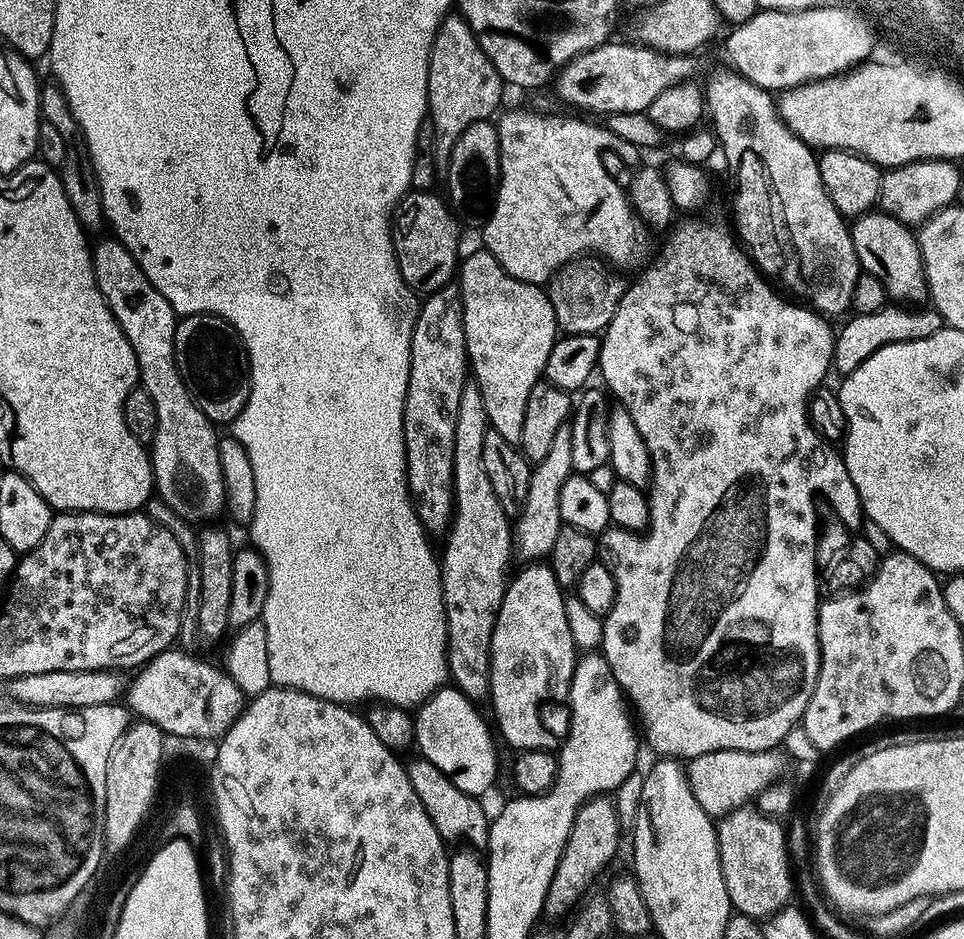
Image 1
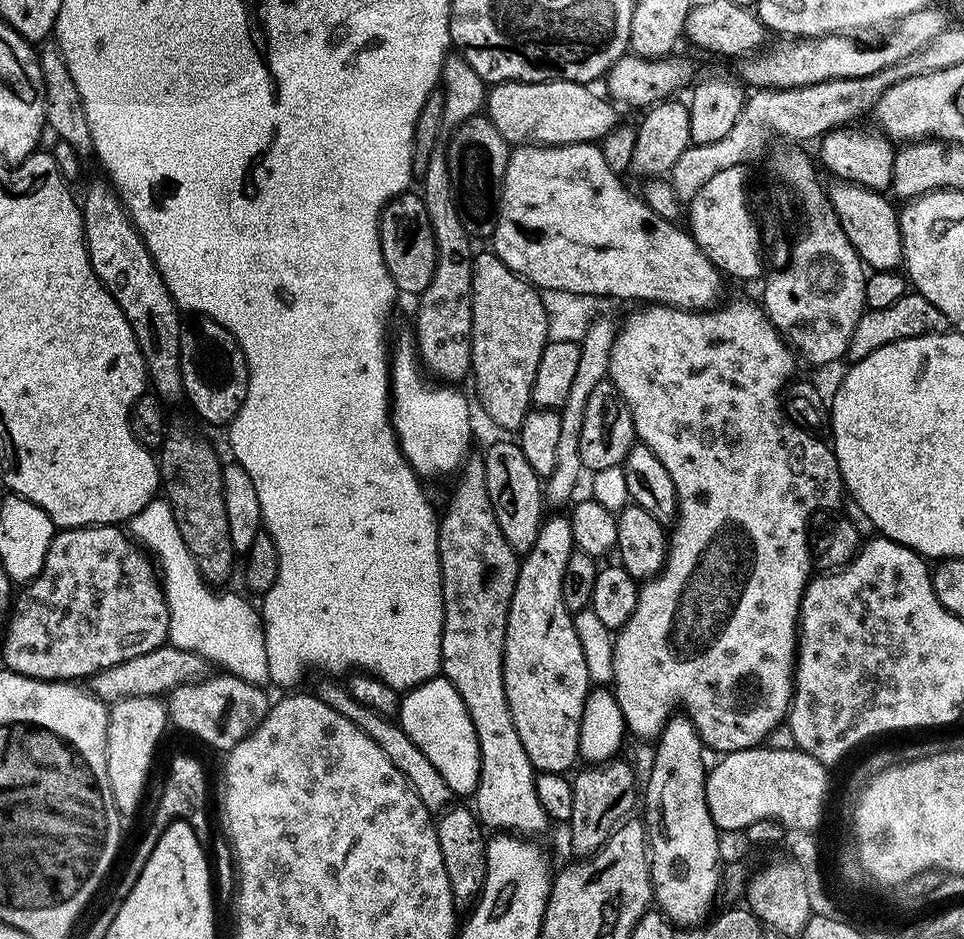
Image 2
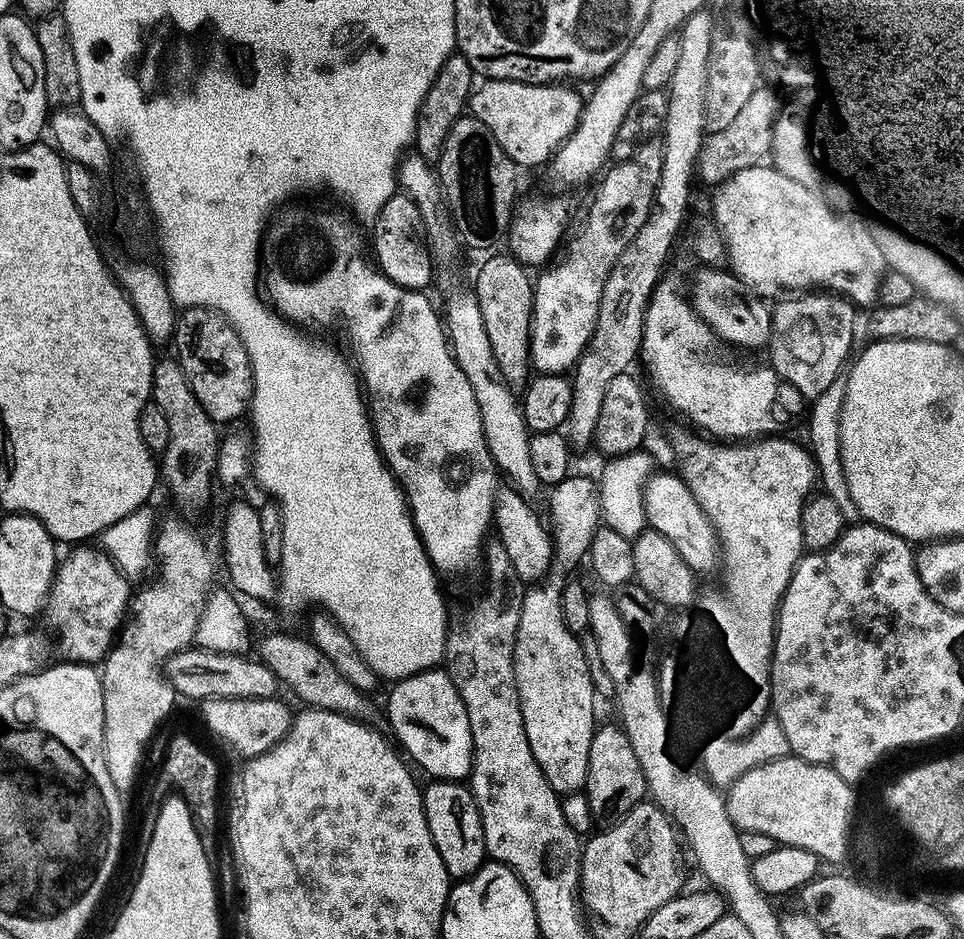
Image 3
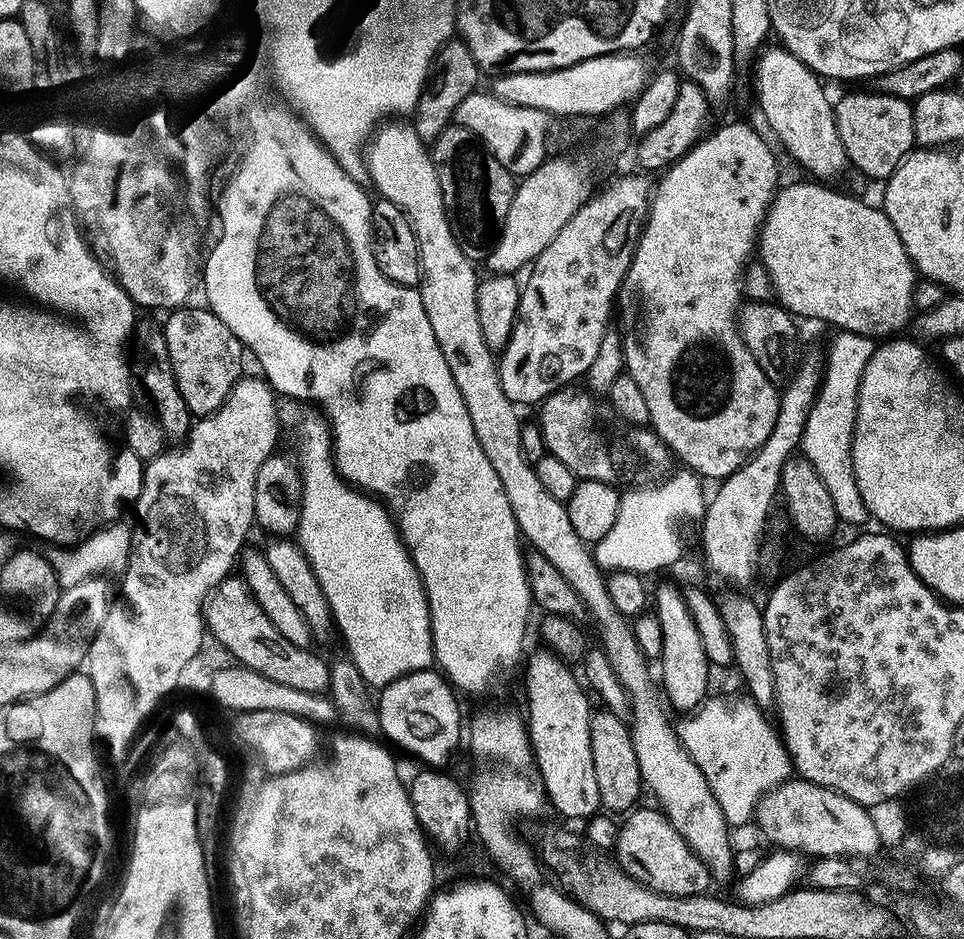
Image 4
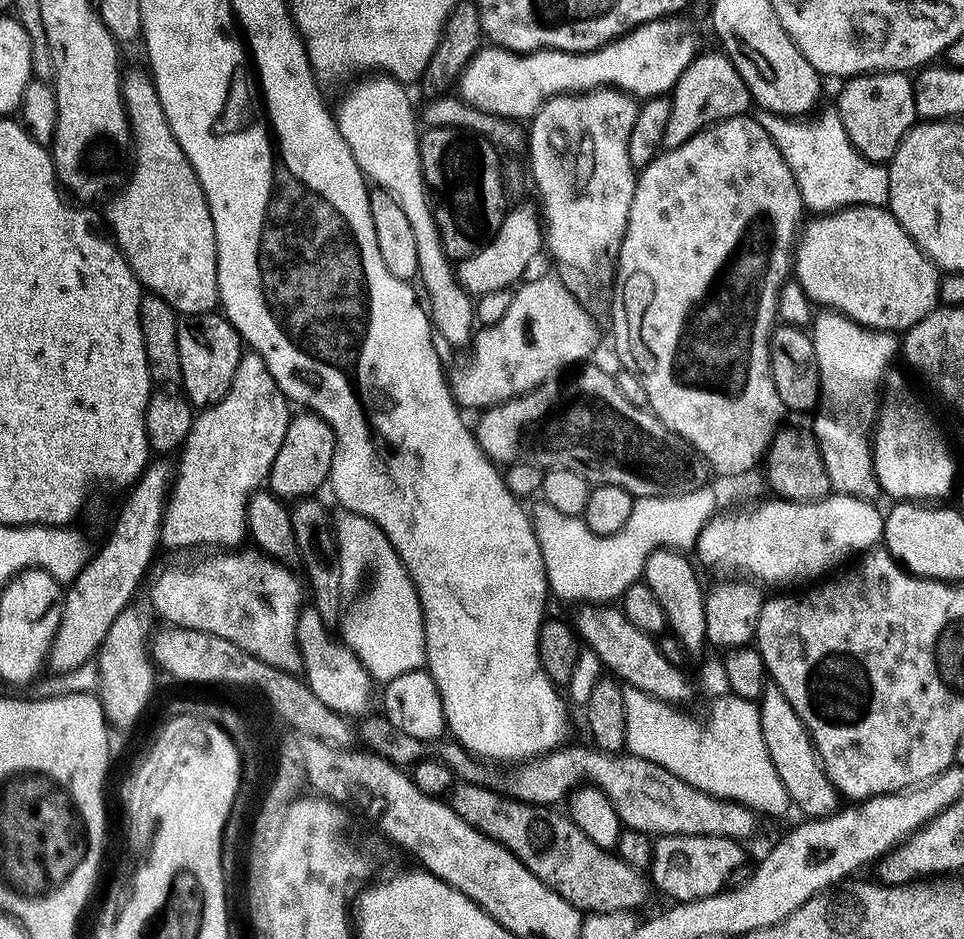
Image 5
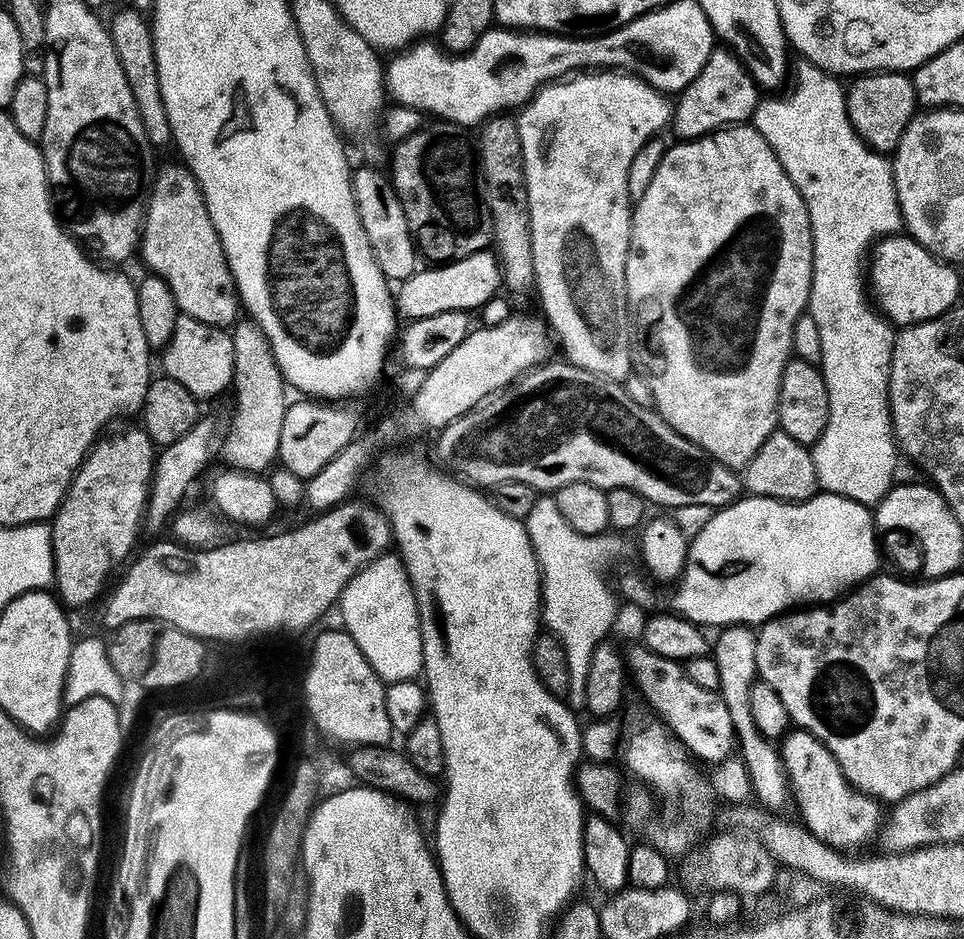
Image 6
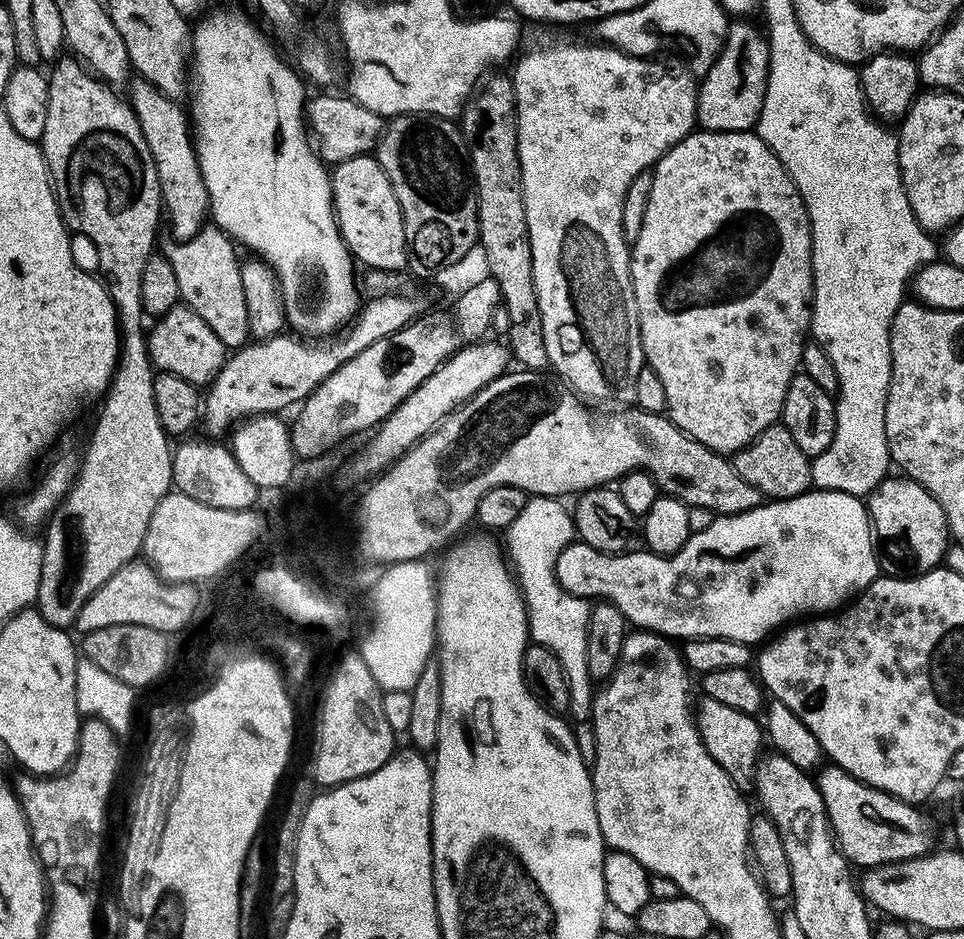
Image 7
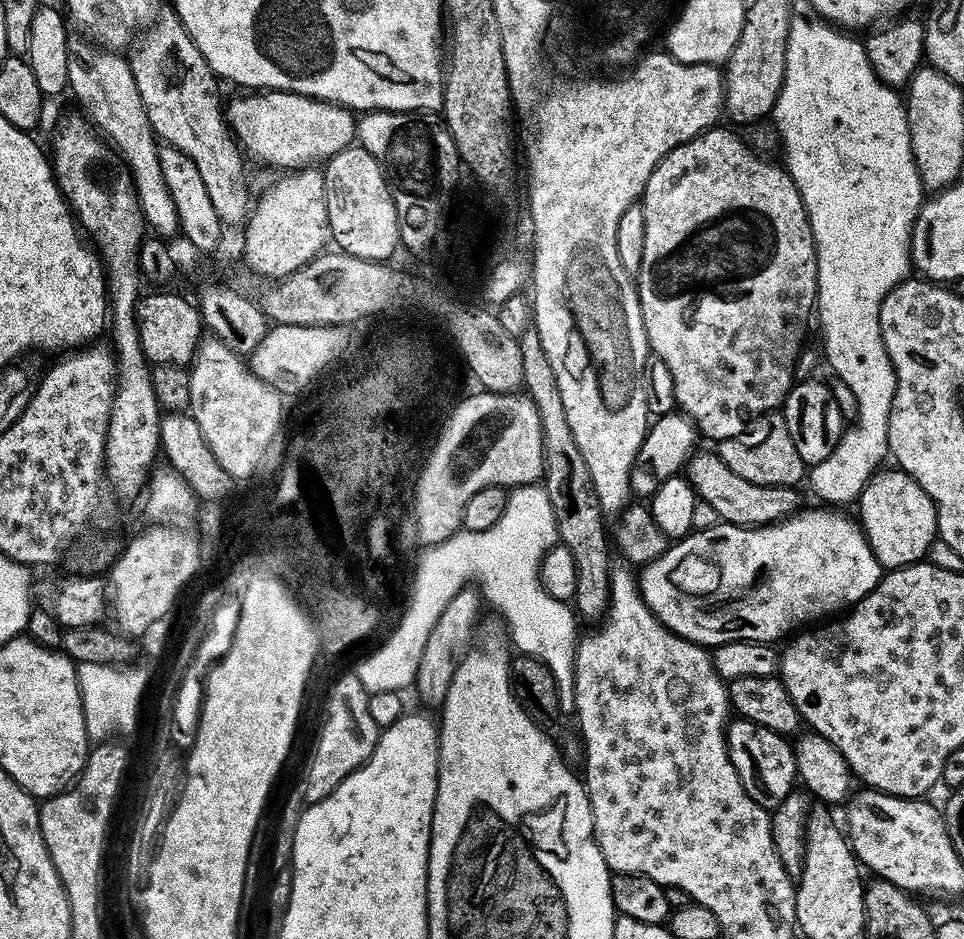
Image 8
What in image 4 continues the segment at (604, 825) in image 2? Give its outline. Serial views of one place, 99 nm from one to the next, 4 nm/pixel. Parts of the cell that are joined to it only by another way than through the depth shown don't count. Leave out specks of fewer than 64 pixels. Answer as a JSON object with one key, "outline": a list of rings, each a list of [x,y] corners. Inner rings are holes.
{"outline":[[[609,710],[593,711],[590,718],[590,754],[594,758],[594,779],[598,782],[600,806],[605,813],[627,813],[637,807],[642,781],[638,758],[634,758],[630,724],[623,715]]]}

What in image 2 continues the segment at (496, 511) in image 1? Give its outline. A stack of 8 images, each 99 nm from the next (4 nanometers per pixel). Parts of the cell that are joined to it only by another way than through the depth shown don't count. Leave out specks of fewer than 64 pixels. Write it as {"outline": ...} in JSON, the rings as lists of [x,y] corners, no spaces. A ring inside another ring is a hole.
{"outline":[[[469,455],[455,480],[456,489],[438,520],[444,599],[440,672],[466,702],[474,734],[478,734],[480,777],[474,808],[481,825],[504,834],[536,838],[550,827],[550,821],[538,802],[537,773],[530,758],[526,758],[522,738],[518,738],[518,726],[514,726],[504,685],[504,639],[520,560],[510,542],[502,538],[502,530],[498,530],[494,506],[486,490],[483,455]]]}

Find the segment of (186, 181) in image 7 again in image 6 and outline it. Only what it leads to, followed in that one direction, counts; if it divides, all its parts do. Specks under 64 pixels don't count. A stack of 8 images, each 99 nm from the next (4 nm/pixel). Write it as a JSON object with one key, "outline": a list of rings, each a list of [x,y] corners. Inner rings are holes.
{"outline":[[[119,9],[112,22],[109,21],[108,29],[111,40],[119,58],[120,66],[124,70],[134,101],[138,105],[138,114],[142,114],[142,126],[146,126],[146,134],[154,146],[173,143],[170,122],[166,118],[166,106],[162,102],[161,87],[158,86],[157,64],[153,54],[151,27],[147,19],[142,18],[139,9]]]}

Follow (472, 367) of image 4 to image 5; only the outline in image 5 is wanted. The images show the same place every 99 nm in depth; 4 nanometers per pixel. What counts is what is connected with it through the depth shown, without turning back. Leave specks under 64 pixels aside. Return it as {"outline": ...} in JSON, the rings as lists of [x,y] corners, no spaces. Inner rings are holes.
{"outline":[[[368,74],[356,82],[334,108],[338,130],[346,146],[350,146],[350,154],[354,154],[354,162],[358,162],[360,171],[379,191],[390,194],[410,221],[410,231],[418,245],[418,280],[424,283],[423,295],[430,309],[435,335],[448,344],[467,345],[474,336],[472,324],[477,323],[477,309],[473,297],[456,278],[453,261],[440,241],[438,219],[428,205],[430,189],[424,182],[420,162],[417,109],[412,109],[412,100],[404,89],[407,87],[394,76]]]}

